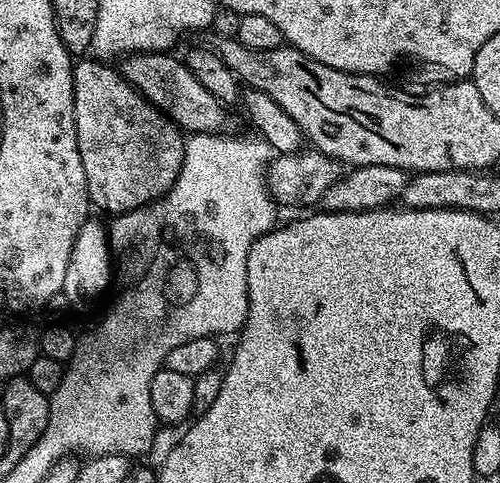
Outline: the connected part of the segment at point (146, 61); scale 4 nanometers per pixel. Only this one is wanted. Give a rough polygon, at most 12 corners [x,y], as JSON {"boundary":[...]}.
{"boundary":[[169,52],[119,71],[182,133],[220,133],[226,105]]}

